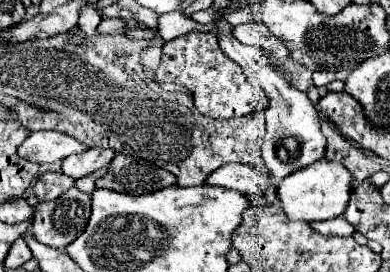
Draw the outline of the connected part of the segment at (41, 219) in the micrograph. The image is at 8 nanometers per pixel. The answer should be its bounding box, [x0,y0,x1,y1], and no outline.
[31,187,91,249]

